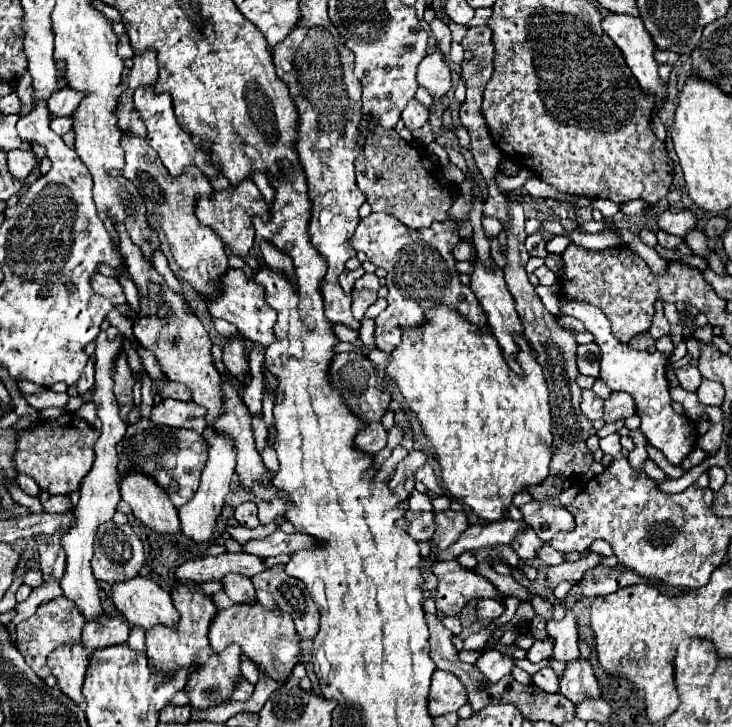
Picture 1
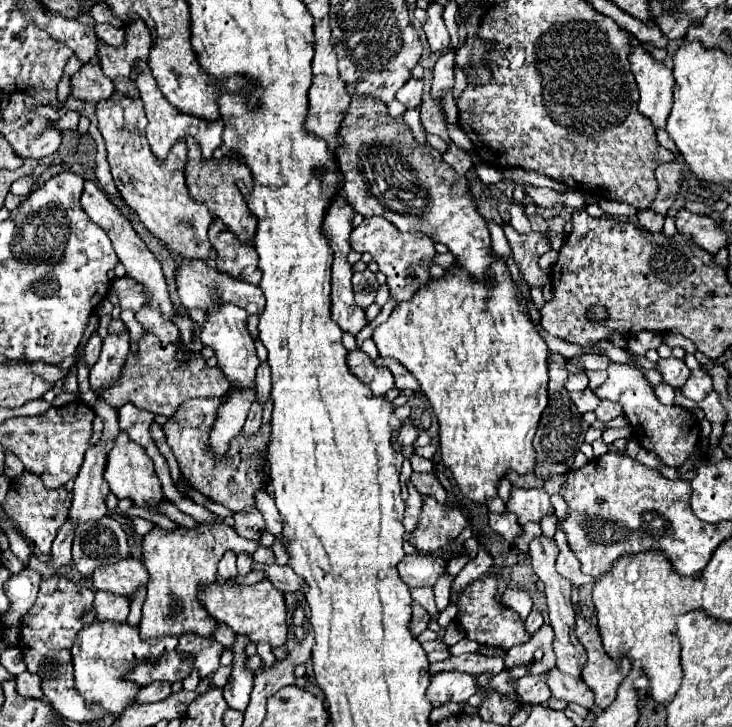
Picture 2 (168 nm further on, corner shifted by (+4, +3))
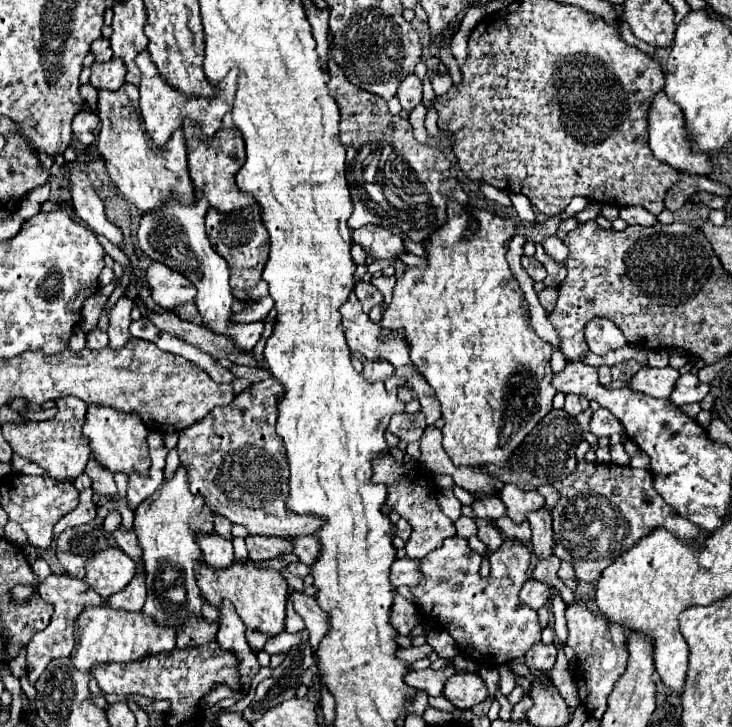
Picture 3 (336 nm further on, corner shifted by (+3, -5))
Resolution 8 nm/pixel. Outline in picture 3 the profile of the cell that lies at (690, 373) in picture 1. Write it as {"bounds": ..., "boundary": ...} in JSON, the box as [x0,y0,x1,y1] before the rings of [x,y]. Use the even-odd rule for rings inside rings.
{"bounds":[630,366,680,398],"boundary":[[[644,366],[632,378],[630,388],[644,392],[648,396],[654,396],[654,398],[668,398],[672,394],[672,388],[676,386],[678,378],[680,378],[680,372],[674,370],[672,366],[666,366],[666,368]]]}

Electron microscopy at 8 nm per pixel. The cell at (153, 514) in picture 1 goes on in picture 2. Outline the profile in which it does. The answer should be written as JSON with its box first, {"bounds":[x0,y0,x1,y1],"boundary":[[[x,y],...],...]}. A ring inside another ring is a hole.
{"bounds":[105,430,163,508],"boundary":[[[123,430],[115,436],[113,448],[107,452],[105,480],[109,482],[109,488],[117,498],[131,498],[139,508],[155,508],[155,504],[163,498],[161,482],[155,474],[153,460],[147,456],[145,448],[135,444]]]}

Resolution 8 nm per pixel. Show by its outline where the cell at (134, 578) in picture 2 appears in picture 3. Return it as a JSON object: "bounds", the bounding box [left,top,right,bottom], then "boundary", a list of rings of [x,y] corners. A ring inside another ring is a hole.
{"bounds":[86,548,136,598],"boundary":[[[108,548],[86,564],[86,582],[102,598],[124,590],[134,576],[136,566],[132,558],[118,548]]]}

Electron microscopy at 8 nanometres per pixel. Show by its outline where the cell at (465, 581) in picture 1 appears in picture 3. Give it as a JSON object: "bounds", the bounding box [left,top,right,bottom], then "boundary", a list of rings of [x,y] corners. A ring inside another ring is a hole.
{"bounds":[390,558,420,586],"boundary":[[[400,558],[394,560],[390,568],[390,582],[398,586],[416,586],[420,584],[420,570],[418,570],[420,560],[410,560],[410,558]]]}

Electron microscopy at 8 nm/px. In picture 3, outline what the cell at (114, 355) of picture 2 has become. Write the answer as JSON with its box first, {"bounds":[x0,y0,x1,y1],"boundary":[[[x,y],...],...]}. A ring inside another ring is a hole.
{"bounds":[108,298,134,350],"boundary":[[[120,298],[110,312],[110,326],[108,326],[110,344],[108,346],[116,348],[116,350],[120,350],[122,344],[128,344],[128,338],[132,338],[128,332],[132,306],[134,306],[132,298]]]}

